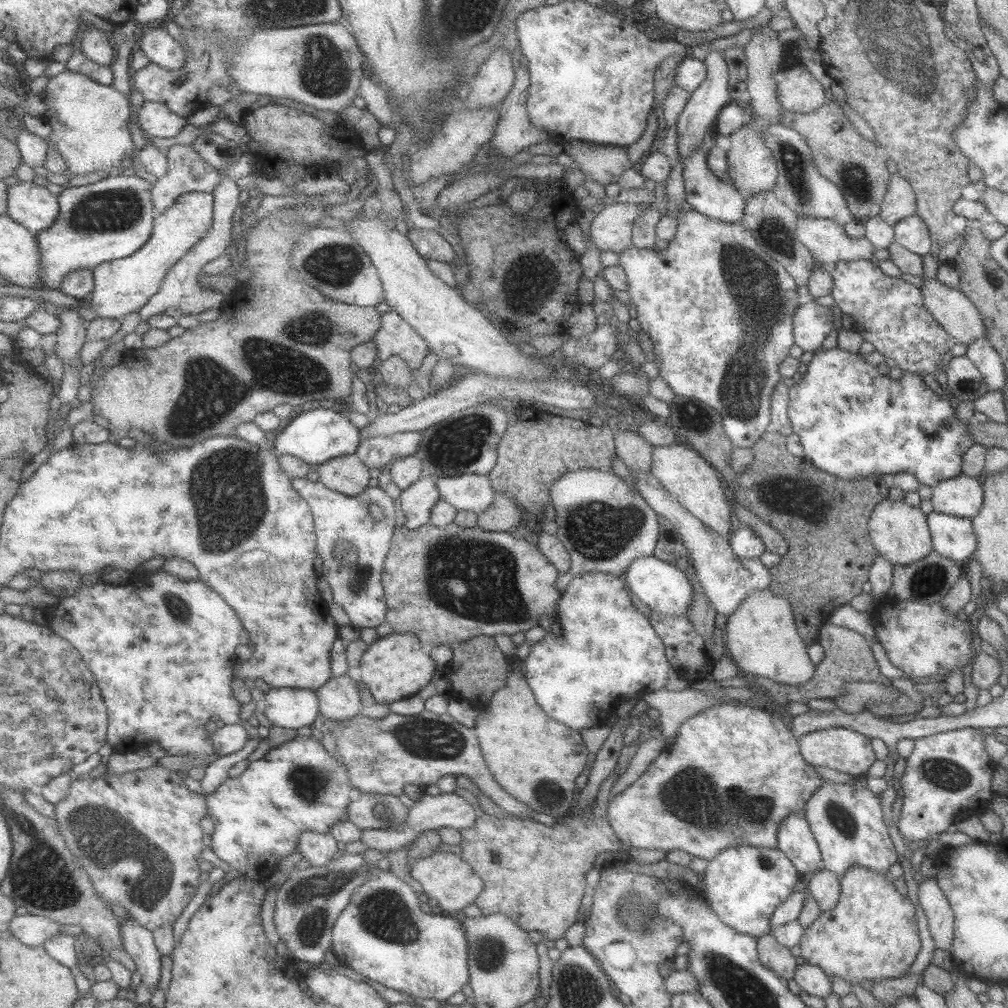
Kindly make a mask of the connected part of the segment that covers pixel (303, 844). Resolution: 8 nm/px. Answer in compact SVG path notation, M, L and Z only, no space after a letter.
M309 830L302 833L297 850L303 858L311 862L312 866L328 866L340 850L338 844L340 841L331 832Z

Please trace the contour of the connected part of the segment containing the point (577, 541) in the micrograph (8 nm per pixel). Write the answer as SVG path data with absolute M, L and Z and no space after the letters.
M577 469L553 484L553 504L557 510L557 533L573 556L573 567L562 574L557 586L568 590L570 582L582 573L608 572L623 576L626 569L637 558L653 554L660 531L659 514L646 502L646 499L634 491L623 478L610 469Z

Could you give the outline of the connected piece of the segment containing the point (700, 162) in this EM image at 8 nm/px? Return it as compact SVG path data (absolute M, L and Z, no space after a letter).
M711 142L702 144L698 151L694 151L682 163L687 205L710 219L730 224L740 223L743 221L747 200L742 198L740 192L731 183L718 179L710 171L710 167L708 167L708 150L710 150L710 145Z

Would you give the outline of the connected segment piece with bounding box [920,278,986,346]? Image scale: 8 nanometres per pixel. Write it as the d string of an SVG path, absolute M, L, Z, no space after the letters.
M923 278L923 301L928 312L958 343L967 346L986 337L986 328L976 305L960 289L950 288L936 278Z

